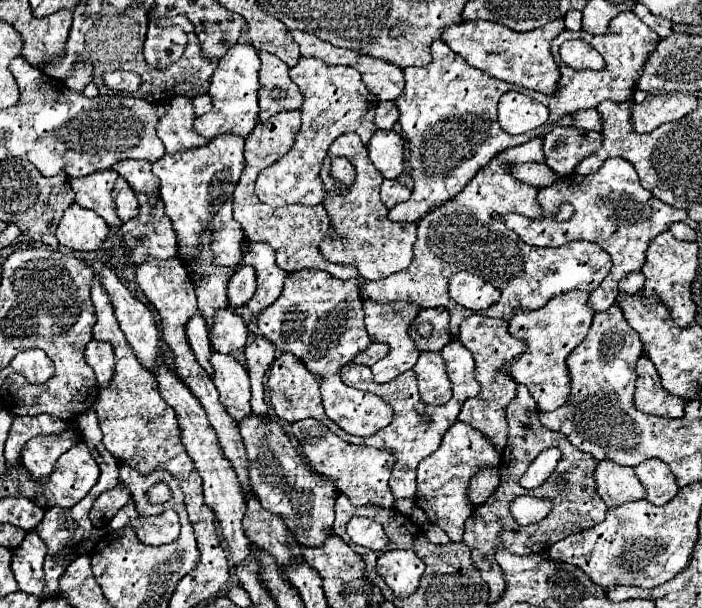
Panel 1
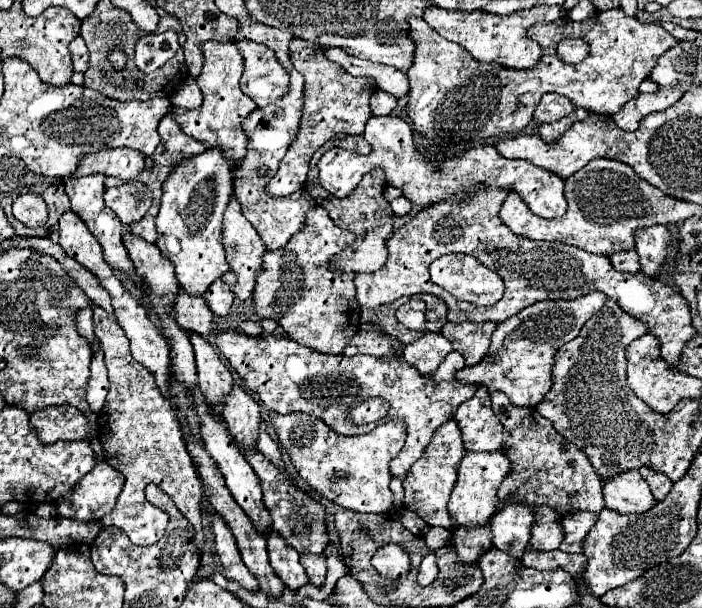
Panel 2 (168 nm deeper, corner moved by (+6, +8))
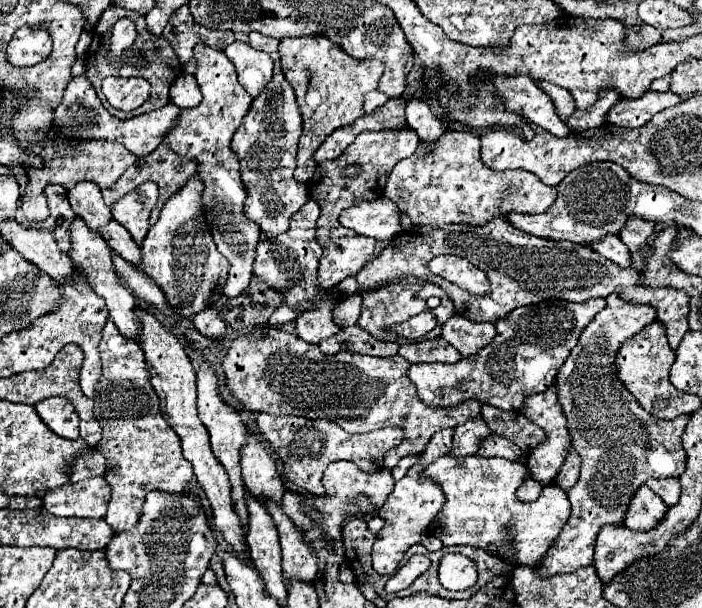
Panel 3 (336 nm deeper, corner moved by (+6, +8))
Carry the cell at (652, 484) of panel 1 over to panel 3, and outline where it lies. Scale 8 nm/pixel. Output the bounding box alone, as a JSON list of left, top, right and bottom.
[648,478,680,506]

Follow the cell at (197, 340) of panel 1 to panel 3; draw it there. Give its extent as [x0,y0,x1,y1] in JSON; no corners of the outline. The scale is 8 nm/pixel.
[198,364,248,534]

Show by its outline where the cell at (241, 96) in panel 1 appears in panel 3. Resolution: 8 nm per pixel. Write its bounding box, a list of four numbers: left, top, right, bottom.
[168,44,260,296]

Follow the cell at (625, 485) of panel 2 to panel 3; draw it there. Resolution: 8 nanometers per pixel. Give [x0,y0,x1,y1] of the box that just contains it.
[624,484,668,530]

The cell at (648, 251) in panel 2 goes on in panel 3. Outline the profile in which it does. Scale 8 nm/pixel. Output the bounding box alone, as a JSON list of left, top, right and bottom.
[620,218,654,252]

